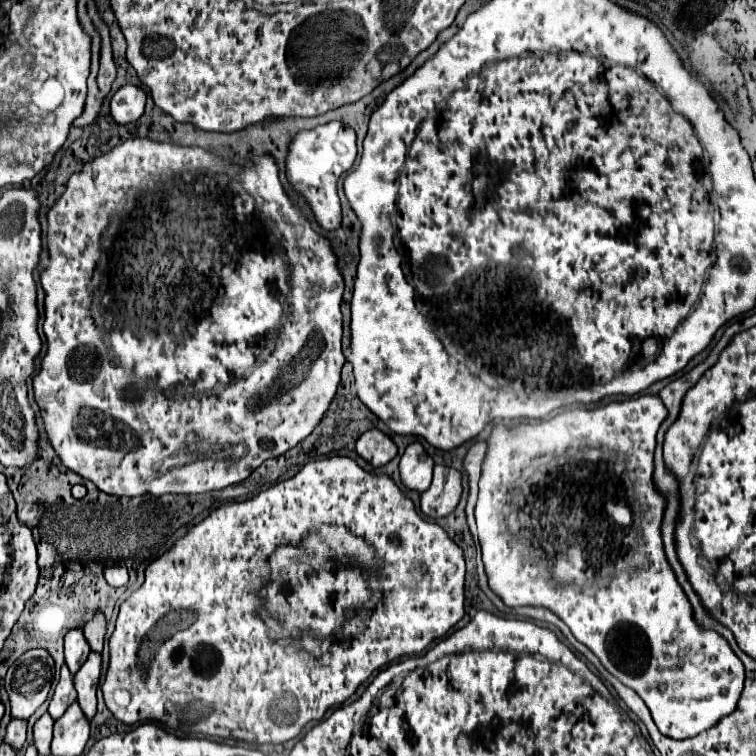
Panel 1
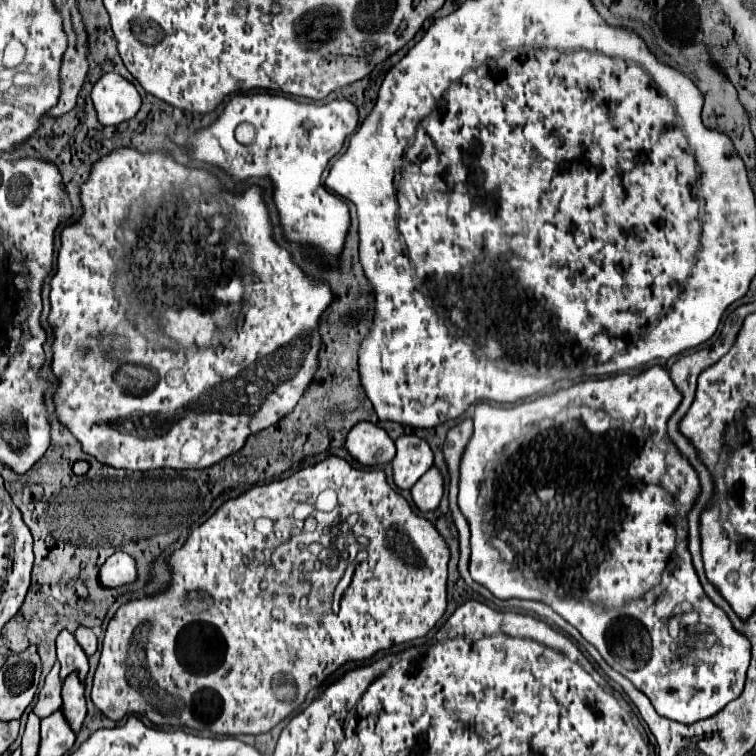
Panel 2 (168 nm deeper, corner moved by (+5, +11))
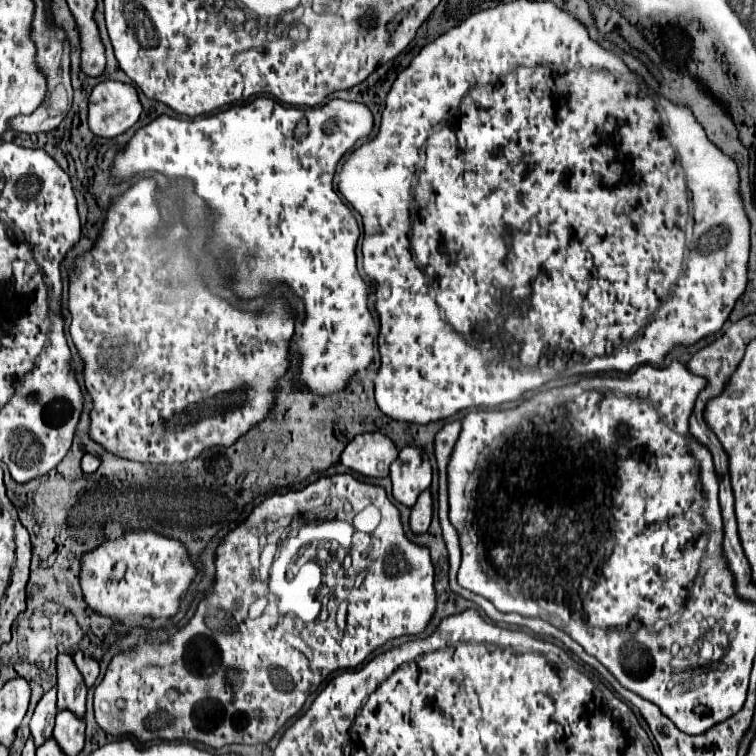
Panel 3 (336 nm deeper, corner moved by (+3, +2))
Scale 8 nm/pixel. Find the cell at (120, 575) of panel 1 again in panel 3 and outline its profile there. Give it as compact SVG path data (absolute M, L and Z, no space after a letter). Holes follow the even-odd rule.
M127 531L123 539L107 541L87 553L81 563L81 575L85 601L101 615L113 619L129 615L171 617L177 613L181 593L193 581L195 569L179 541L151 531Z

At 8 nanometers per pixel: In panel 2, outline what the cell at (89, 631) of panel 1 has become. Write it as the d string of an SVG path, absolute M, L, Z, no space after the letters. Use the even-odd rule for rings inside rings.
M77 628L77 632L75 632L75 640L79 642L79 646L83 648L83 652L87 654L87 656L91 656L91 654L95 654L95 650L97 650L97 636L93 634L93 630L89 630L89 628Z

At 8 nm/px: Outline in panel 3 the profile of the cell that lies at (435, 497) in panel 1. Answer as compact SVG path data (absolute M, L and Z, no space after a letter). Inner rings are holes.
M427 489L425 493L421 493L417 503L411 507L411 529L413 529L413 533L427 531L431 517L433 517L433 497L431 497L431 491Z

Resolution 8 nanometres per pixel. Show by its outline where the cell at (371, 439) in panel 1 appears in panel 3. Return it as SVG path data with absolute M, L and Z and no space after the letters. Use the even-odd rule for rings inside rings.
M381 433L357 435L341 453L341 463L365 477L387 477L389 465L399 451L393 441Z

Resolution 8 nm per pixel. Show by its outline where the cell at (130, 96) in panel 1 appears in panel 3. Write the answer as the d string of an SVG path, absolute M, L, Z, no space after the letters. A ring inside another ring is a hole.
M103 81L89 95L89 129L99 137L117 137L137 123L141 103L137 89L121 81Z

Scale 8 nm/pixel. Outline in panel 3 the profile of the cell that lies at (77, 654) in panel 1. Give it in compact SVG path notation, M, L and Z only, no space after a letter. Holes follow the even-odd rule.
M69 653L57 655L57 707L59 709L69 709L77 717L85 715L85 697L87 697L87 687L85 681Z

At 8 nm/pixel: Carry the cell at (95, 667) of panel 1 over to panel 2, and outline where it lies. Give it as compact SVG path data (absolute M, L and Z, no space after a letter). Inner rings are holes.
M75 674L67 676L67 680L63 682L63 704L61 704L61 712L69 724L69 728L73 728L73 732L77 734L83 726L87 708L85 708L85 696L83 696L83 682L79 682L79 678Z

